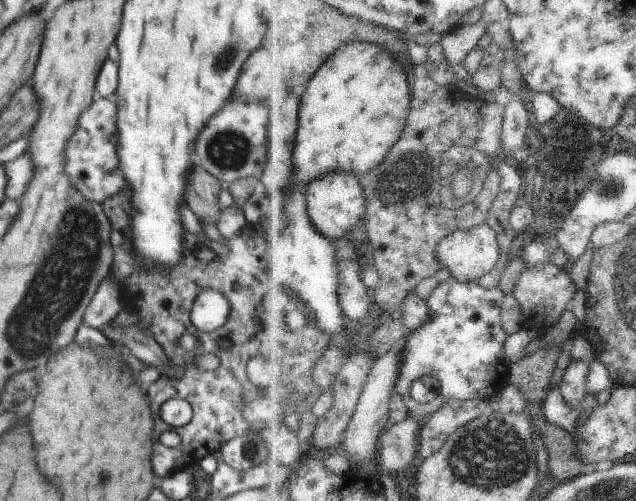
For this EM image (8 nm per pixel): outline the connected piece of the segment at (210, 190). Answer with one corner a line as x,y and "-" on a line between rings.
194,167
188,173
186,201
198,219
216,224
222,207
219,205
220,180
206,173
202,167

